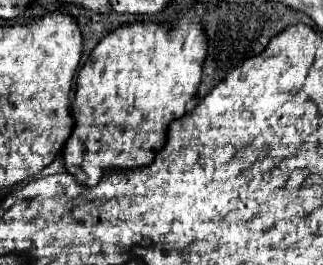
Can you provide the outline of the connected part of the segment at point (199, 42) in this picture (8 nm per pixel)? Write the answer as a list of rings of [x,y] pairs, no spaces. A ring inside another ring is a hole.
[[[181,16],[173,28],[153,22],[133,22],[109,32],[77,74],[75,100],[71,106],[75,126],[61,154],[65,170],[73,174],[81,186],[93,188],[109,170],[135,170],[151,164],[155,154],[165,146],[169,124],[185,114],[185,104],[197,92],[205,56],[207,38],[195,16]]]

